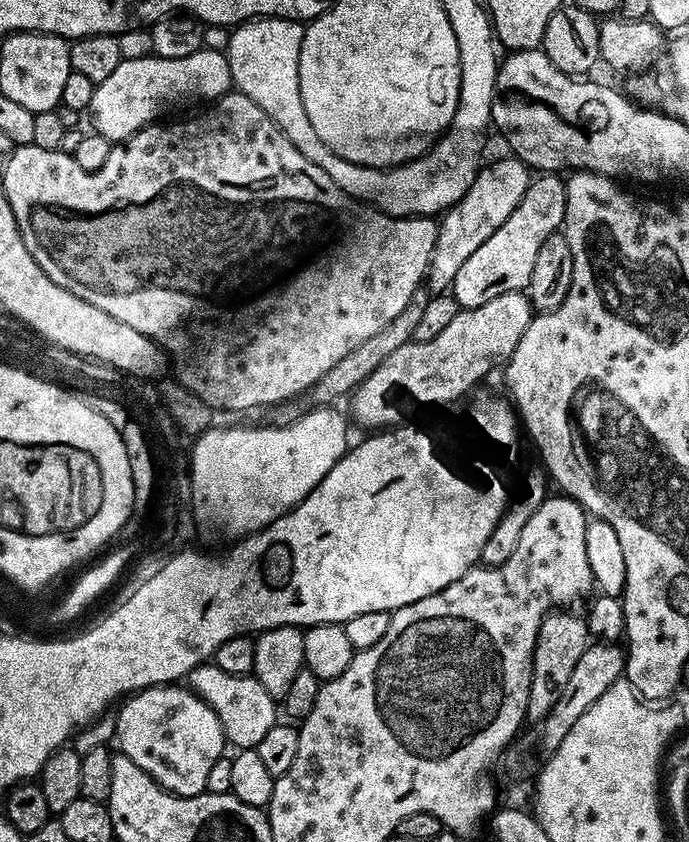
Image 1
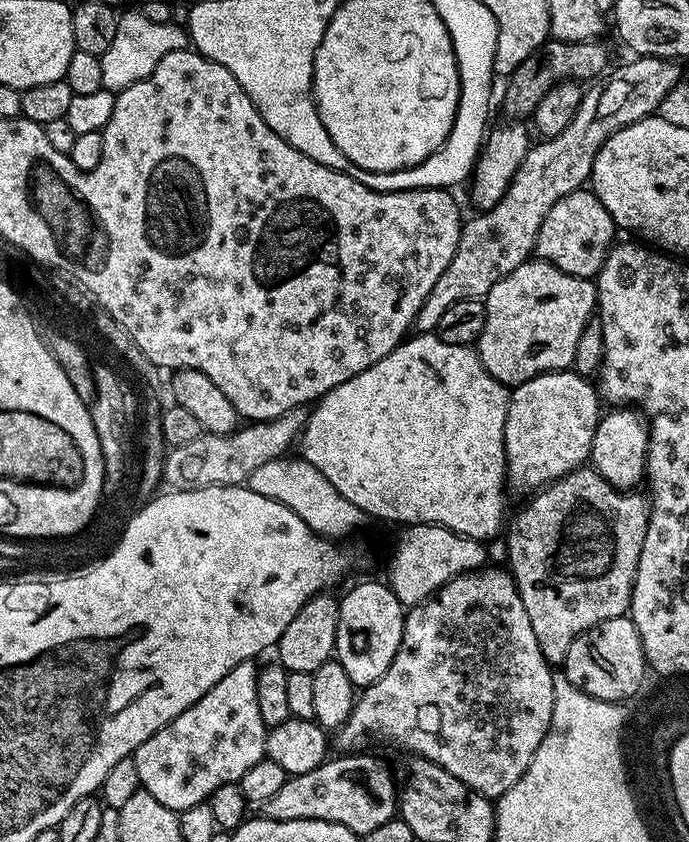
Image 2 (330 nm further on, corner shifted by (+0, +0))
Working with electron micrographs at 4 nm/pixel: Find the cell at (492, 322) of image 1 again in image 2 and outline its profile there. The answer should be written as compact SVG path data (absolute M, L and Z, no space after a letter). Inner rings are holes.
M529 258L524 261L522 266L518 266L509 276L502 278L491 288L487 296L483 297L486 306L486 326L482 326L482 334L478 341L478 355L482 366L490 375L497 380L498 383L505 386L515 386L522 382L530 382L530 378L541 376L547 372L563 372L572 368L574 362L574 350L578 350L578 338L582 338L582 330L586 326L586 322L593 319L594 313L597 311L596 303L596 285L591 279L583 276L571 276L562 270L558 270L558 266L549 264L548 261L539 258Z

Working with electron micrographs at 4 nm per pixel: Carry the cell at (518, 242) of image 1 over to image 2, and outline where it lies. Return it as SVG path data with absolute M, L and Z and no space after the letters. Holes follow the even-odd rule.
M571 192L550 206L550 214L546 214L538 230L534 252L539 259L558 266L558 270L566 274L592 278L606 262L608 251L614 243L612 235L617 235L617 232L616 225L612 223L612 215L604 209L595 192Z

